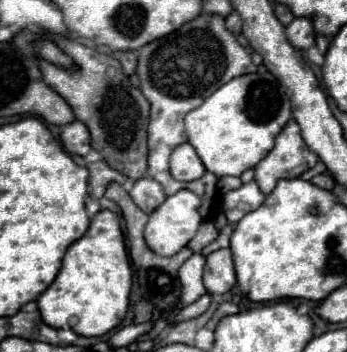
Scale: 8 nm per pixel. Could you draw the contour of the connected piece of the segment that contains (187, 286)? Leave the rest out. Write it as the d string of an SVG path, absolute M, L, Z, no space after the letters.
M192 254L180 268L180 282L182 282L182 298L180 306L188 306L196 302L202 294L206 294L206 288L202 284L202 272L204 272L206 256L204 254Z

